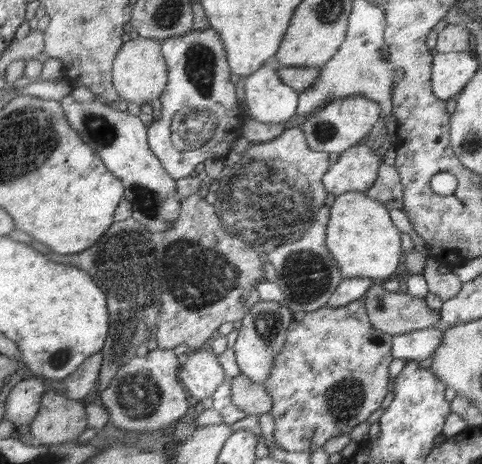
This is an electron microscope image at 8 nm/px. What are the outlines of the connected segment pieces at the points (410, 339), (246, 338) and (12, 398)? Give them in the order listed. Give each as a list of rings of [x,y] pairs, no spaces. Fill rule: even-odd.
[[[428,328],[393,336],[393,355],[405,360],[424,360],[439,347],[444,330]]]
[[[260,299],[242,318],[242,324],[237,345],[237,359],[245,374],[258,384],[264,384],[269,378],[273,360],[278,356],[285,343],[288,325],[295,317],[288,307],[283,307],[279,302]]]
[[[40,376],[23,379],[9,394],[5,418],[15,422],[18,427],[31,425],[42,408],[47,391]]]

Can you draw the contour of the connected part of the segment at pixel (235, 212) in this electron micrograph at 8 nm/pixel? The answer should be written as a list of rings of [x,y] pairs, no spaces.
[[[299,127],[286,130],[274,140],[251,144],[230,174],[220,180],[215,202],[218,216],[239,240],[262,243],[268,250],[290,244],[309,230],[317,212],[325,206],[328,190],[324,176],[330,167],[329,153],[310,148]]]

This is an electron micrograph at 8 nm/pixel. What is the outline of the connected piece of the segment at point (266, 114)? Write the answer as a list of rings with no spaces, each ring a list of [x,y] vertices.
[[[273,62],[245,77],[244,90],[248,116],[256,122],[284,124],[297,112],[298,91],[281,79]]]

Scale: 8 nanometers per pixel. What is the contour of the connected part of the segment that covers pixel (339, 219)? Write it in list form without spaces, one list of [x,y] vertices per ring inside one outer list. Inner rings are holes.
[[[350,191],[344,195],[335,196],[334,203],[330,206],[332,214],[330,221],[330,252],[341,268],[342,278],[386,278],[398,268],[402,260],[402,248],[400,248],[400,230],[390,222],[388,210],[384,208],[382,201],[374,200],[366,193]]]

